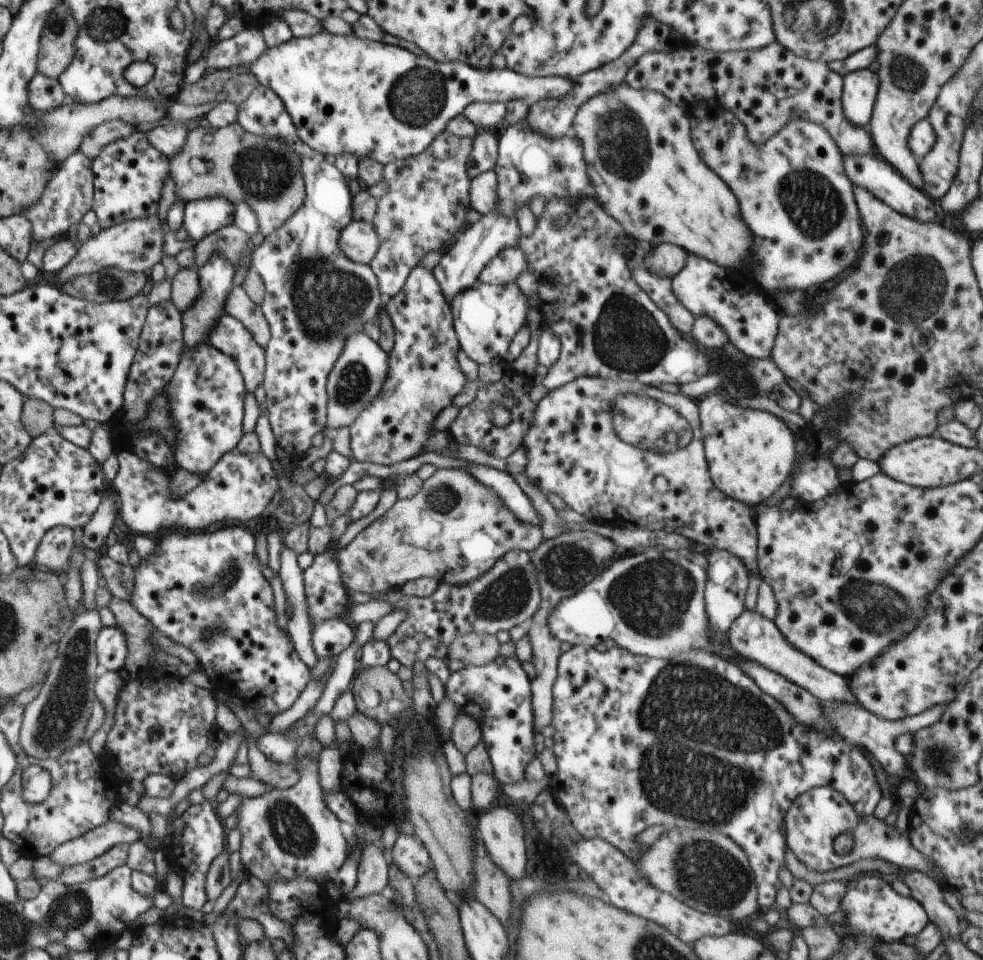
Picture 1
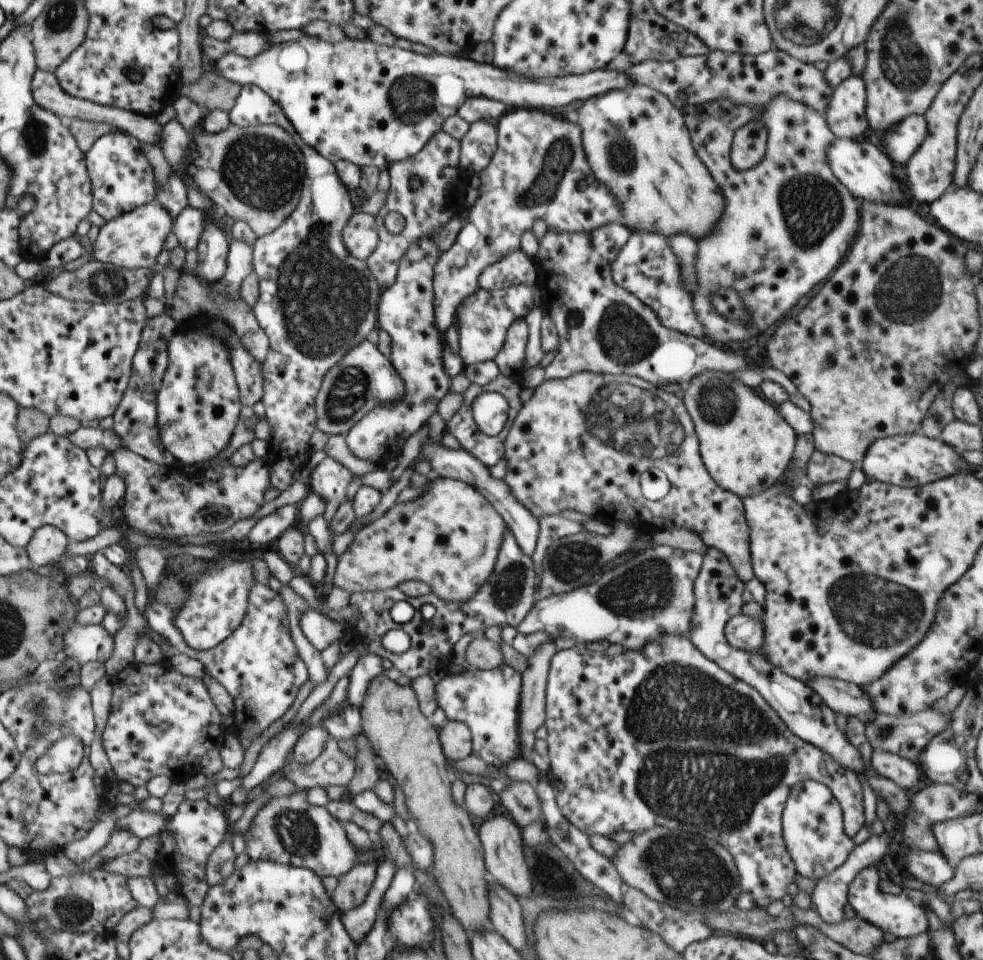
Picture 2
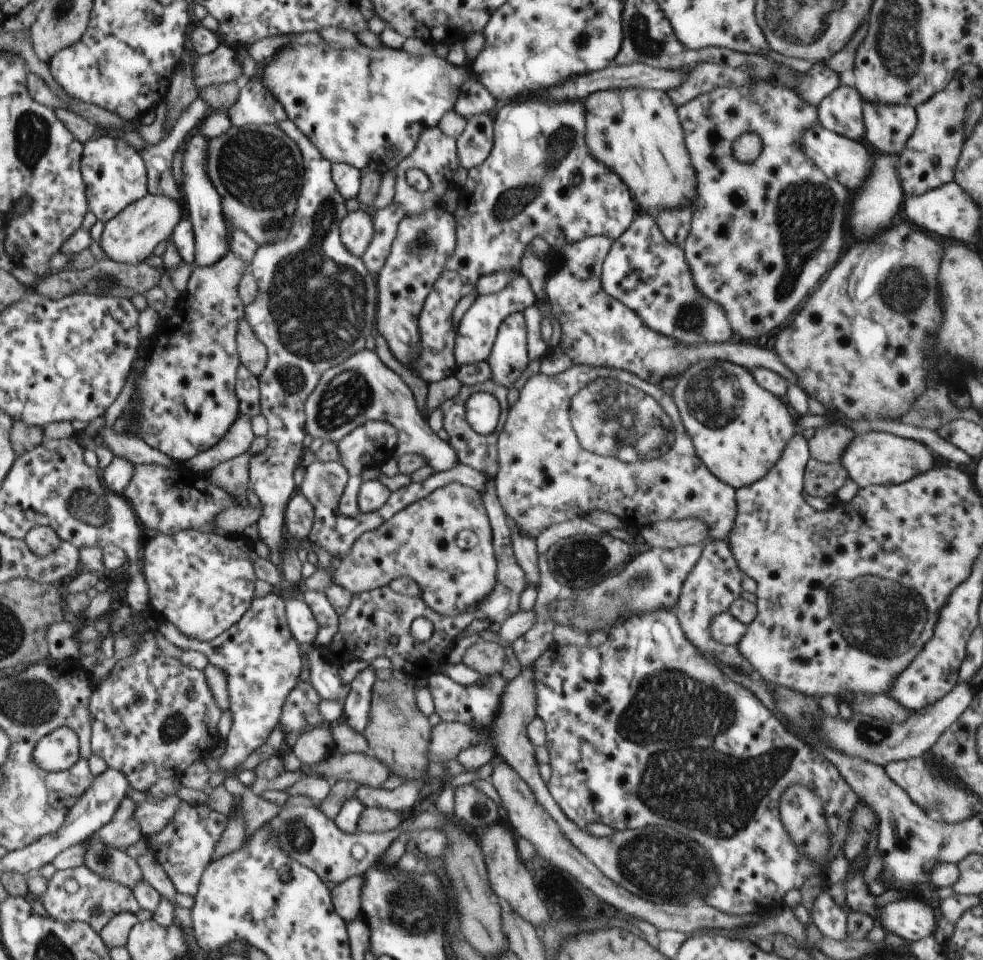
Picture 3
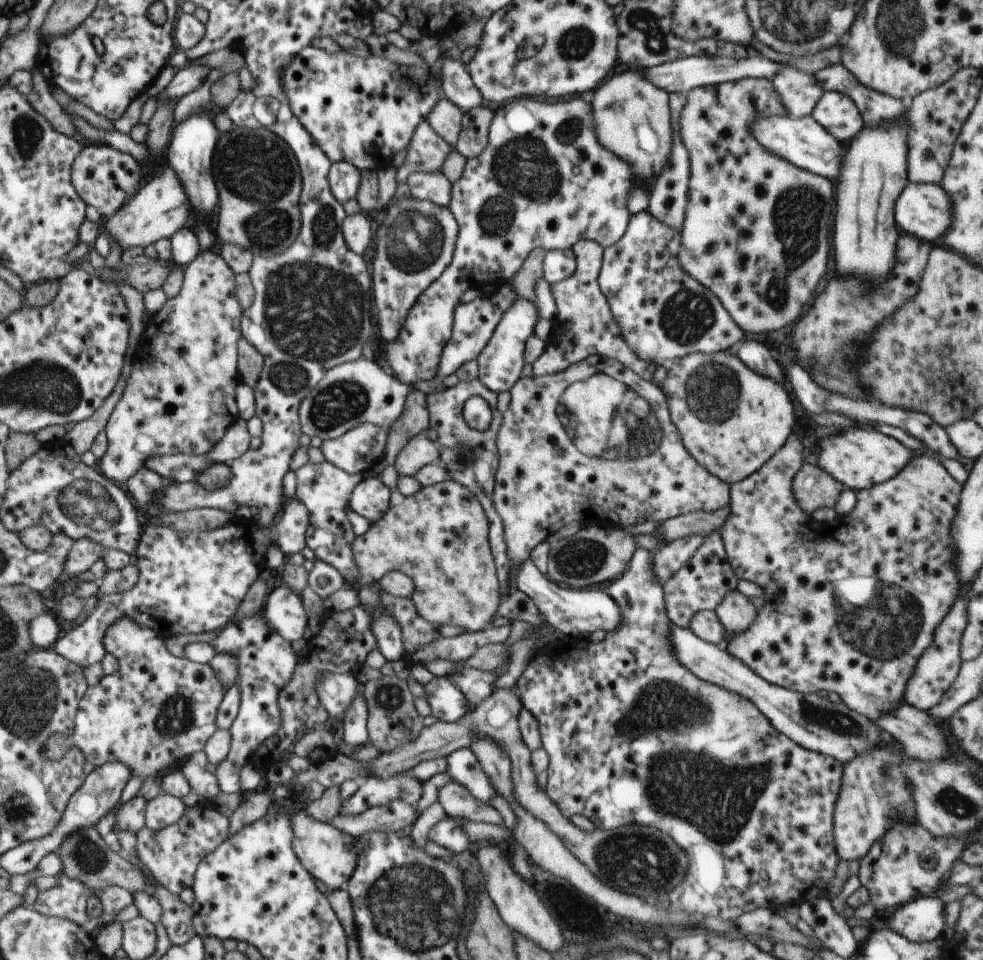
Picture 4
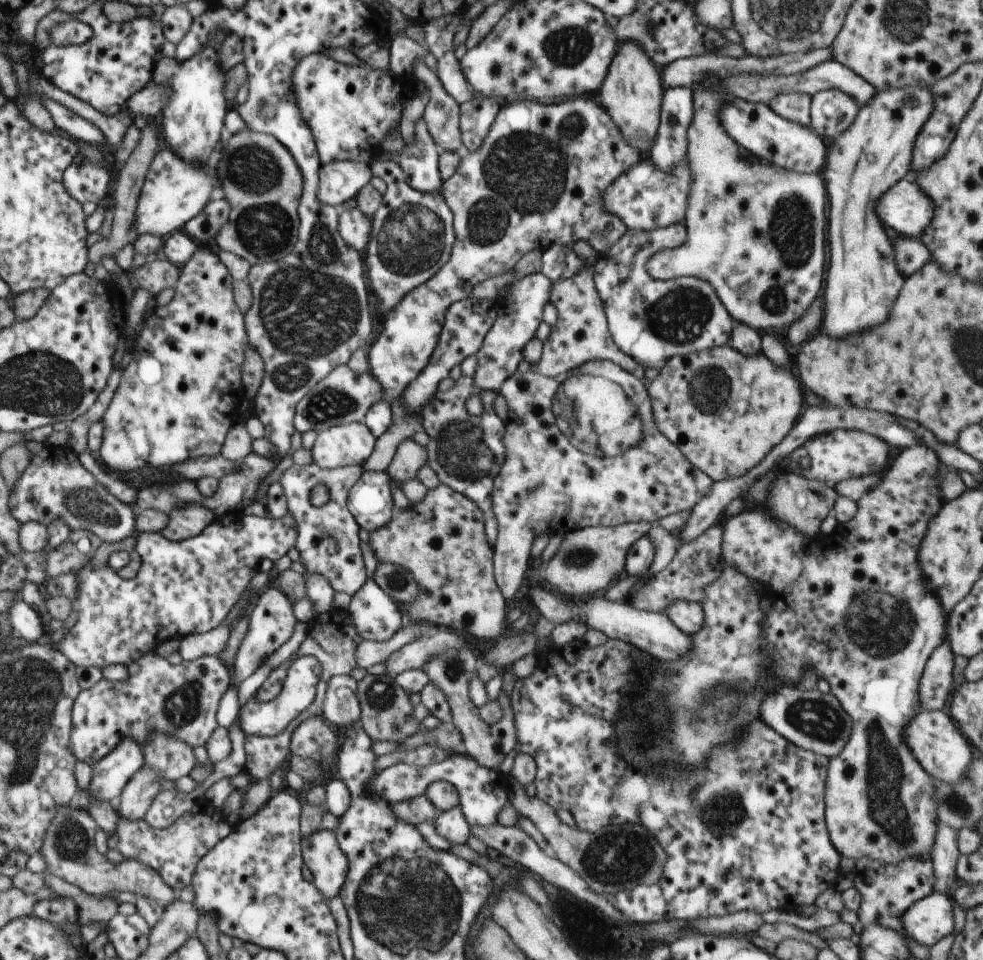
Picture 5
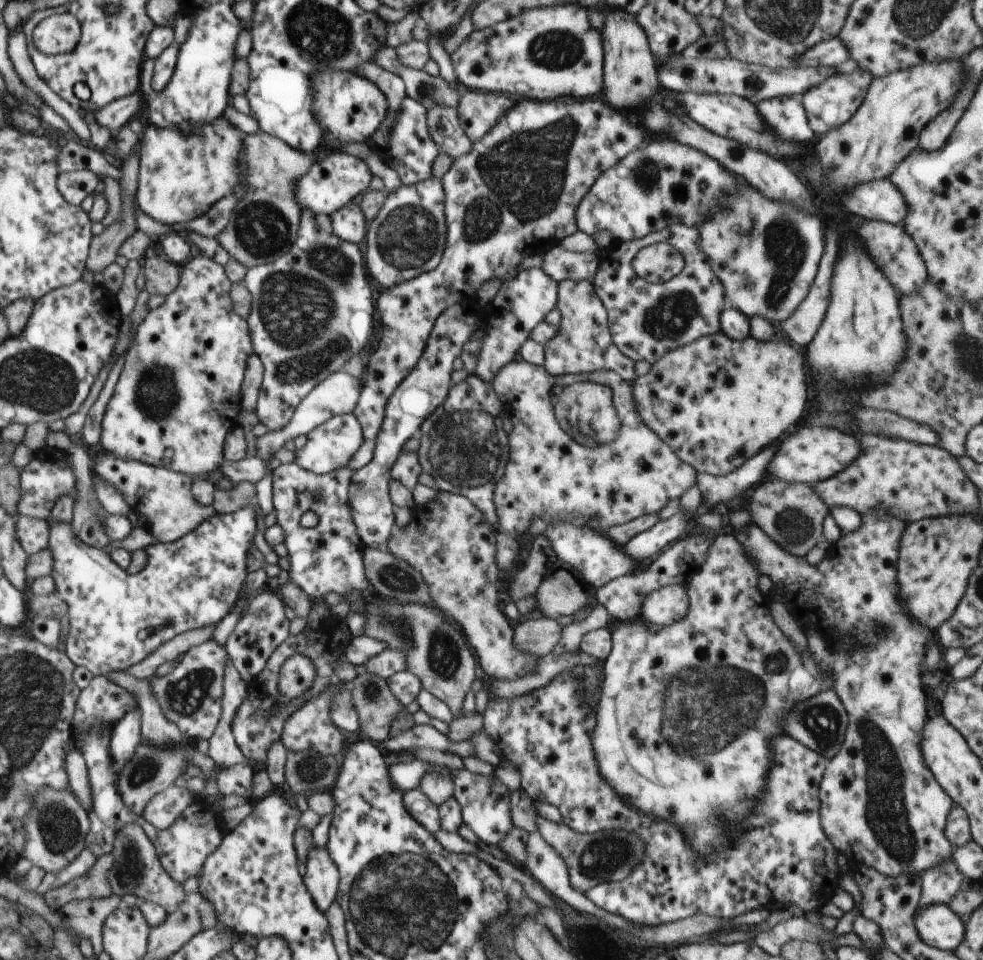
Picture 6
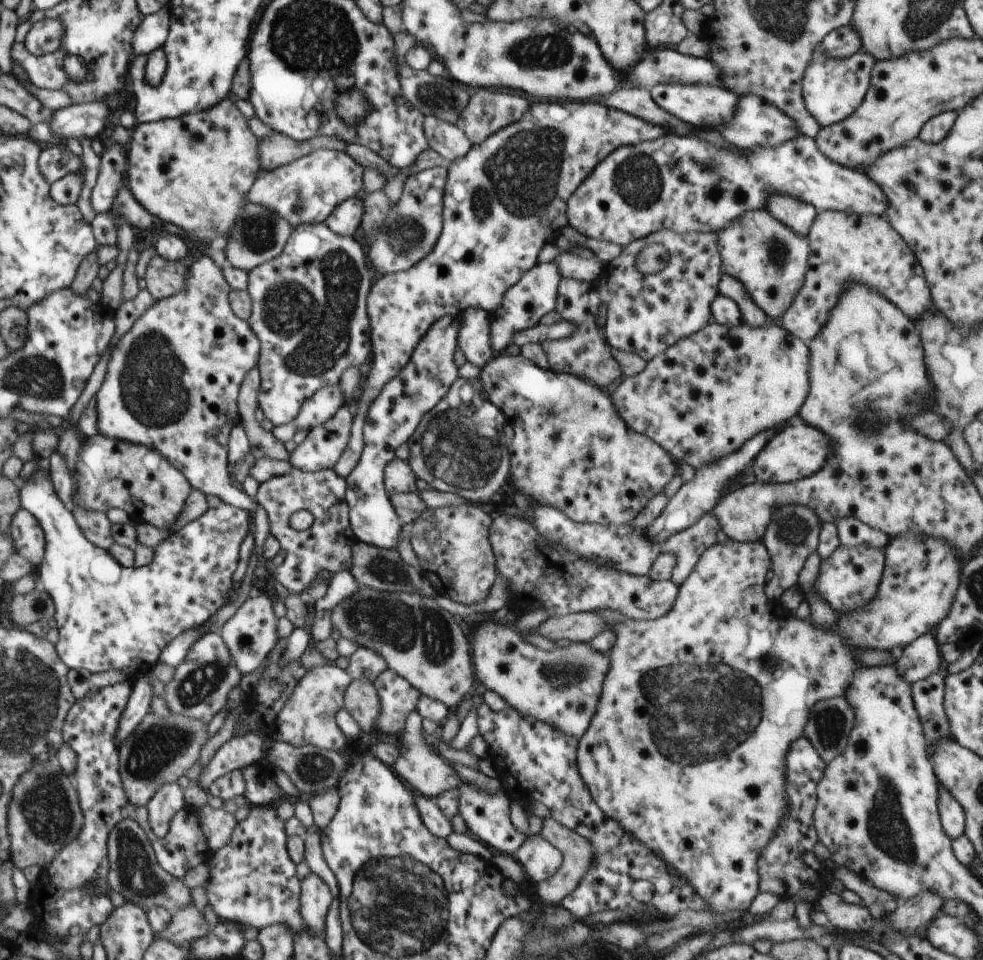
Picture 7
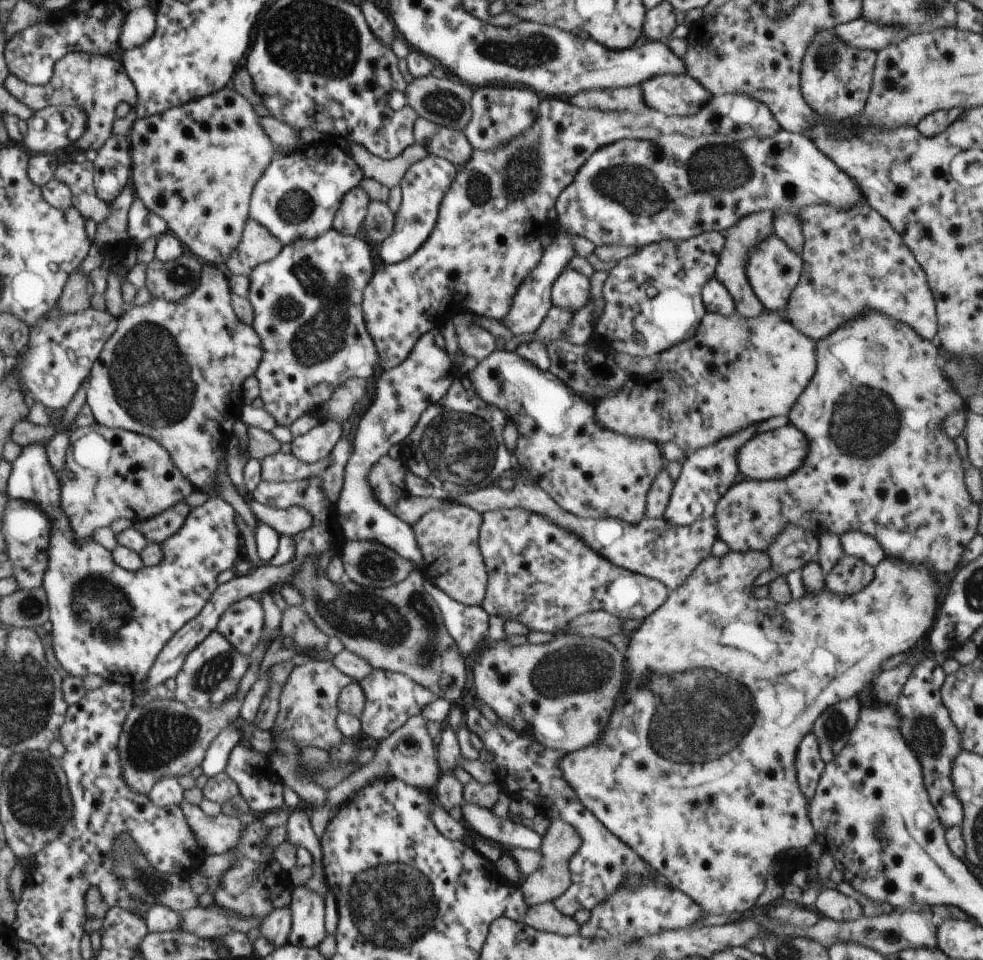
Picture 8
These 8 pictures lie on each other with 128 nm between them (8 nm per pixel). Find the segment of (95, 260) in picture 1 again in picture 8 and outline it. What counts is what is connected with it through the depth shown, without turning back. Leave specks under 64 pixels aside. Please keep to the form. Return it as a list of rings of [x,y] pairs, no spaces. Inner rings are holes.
[[[224,87],[184,106],[170,108],[165,113],[137,118],[128,139],[135,196],[142,199],[148,212],[166,221],[169,231],[177,234],[192,254],[206,264],[224,265],[240,244],[257,182],[277,153],[276,146],[262,130],[253,103],[233,88]]]

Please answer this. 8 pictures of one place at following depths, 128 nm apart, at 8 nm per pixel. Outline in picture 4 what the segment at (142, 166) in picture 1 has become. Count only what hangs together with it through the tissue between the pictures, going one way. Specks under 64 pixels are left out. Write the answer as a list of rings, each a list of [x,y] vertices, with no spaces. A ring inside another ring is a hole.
[[[96,142],[86,146],[82,151],[82,158],[74,163],[74,186],[78,186],[78,194],[86,198],[86,204],[94,206],[100,213],[109,219],[140,186],[140,166],[130,154],[116,150],[108,144]]]

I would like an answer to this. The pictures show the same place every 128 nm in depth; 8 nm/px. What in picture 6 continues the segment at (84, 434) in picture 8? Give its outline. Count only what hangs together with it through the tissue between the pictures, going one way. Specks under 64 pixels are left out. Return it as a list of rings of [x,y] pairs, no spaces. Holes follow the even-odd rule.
[[[107,452],[96,458],[93,472],[106,484],[112,484],[118,492],[124,492],[128,506],[132,509],[138,508],[140,516],[144,516],[148,521],[147,529],[154,533],[157,542],[176,542],[216,514],[213,505],[198,504],[198,500],[194,498],[194,478],[167,467],[158,468],[150,463],[122,460]]]

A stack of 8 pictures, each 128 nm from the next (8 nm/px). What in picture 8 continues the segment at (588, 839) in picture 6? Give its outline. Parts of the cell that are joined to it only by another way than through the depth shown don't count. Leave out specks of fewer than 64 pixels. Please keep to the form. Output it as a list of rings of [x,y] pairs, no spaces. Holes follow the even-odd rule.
[[[553,819],[542,839],[542,864],[535,873],[530,874],[520,887],[524,900],[528,907],[536,906],[540,903],[554,902],[556,898],[562,896],[571,883],[570,858],[578,852],[581,845],[580,834],[576,832],[574,826],[566,824],[564,820]]]

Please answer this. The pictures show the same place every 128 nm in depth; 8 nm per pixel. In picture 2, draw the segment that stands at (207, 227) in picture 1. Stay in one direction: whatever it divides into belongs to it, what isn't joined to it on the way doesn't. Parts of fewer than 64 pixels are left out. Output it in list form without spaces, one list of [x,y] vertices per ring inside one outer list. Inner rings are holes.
[[[186,206],[178,215],[174,225],[174,234],[180,246],[186,251],[196,249],[202,233],[206,230],[206,212],[192,206]]]

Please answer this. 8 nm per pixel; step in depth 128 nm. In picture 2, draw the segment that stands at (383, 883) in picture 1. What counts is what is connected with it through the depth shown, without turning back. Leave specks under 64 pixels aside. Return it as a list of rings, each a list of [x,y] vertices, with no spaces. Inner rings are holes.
[[[360,862],[350,872],[337,878],[338,886],[330,895],[342,913],[358,908],[366,900],[376,880],[376,870],[378,870],[378,863]]]

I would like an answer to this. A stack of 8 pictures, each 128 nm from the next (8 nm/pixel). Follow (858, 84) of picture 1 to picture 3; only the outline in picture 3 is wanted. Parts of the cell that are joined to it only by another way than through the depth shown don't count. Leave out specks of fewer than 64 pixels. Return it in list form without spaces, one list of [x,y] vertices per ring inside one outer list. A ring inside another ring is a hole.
[[[840,85],[817,106],[820,124],[826,130],[840,136],[864,141],[862,137],[864,133],[866,134],[862,108],[864,101],[856,86]]]

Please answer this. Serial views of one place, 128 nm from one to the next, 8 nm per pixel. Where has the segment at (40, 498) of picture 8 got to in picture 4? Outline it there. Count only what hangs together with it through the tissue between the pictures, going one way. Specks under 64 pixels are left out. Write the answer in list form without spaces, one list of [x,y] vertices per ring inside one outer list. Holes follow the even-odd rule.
[[[298,499],[287,501],[283,510],[274,524],[260,528],[252,519],[236,515],[233,521],[220,528],[211,531],[178,531],[164,526],[147,524],[145,533],[141,534],[138,541],[134,561],[139,568],[139,577],[136,586],[122,594],[104,594],[97,598],[96,606],[86,620],[78,626],[74,626],[70,632],[58,639],[52,649],[57,651],[66,660],[74,662],[83,669],[96,662],[101,662],[106,653],[104,638],[110,626],[118,622],[118,618],[130,618],[140,626],[148,626],[150,630],[160,634],[163,639],[176,634],[200,634],[216,630],[226,626],[226,622],[234,616],[238,604],[242,602],[242,596],[248,592],[254,578],[258,578],[260,570],[267,566],[266,550],[268,546],[280,546],[280,550],[288,557],[306,547],[306,529],[310,522],[310,512]]]

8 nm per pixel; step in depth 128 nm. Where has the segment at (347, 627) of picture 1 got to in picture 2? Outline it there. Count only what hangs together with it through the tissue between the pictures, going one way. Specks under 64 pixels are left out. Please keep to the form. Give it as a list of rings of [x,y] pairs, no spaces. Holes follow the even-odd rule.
[[[312,609],[300,616],[300,628],[318,652],[326,650],[336,640],[340,642],[346,634],[340,623]]]

